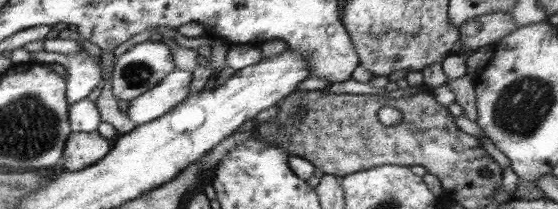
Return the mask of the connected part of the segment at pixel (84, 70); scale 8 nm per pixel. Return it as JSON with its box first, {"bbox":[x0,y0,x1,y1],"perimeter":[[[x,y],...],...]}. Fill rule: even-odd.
{"bbox":[30,50,102,105],"perimeter":[[[41,50],[30,53],[32,61],[37,64],[47,65],[59,63],[65,67],[67,73],[67,98],[69,105],[73,105],[87,98],[102,79],[102,70],[97,60],[85,50],[73,55],[61,55]]]}

